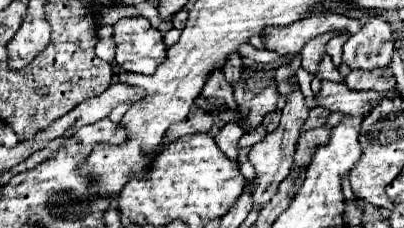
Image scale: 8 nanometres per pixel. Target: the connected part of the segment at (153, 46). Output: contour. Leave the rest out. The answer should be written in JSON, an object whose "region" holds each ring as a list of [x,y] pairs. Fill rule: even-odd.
{"region":[[[120,18],[114,24],[116,62],[126,72],[154,74],[154,68],[166,56],[162,32],[152,28],[146,18]]]}

